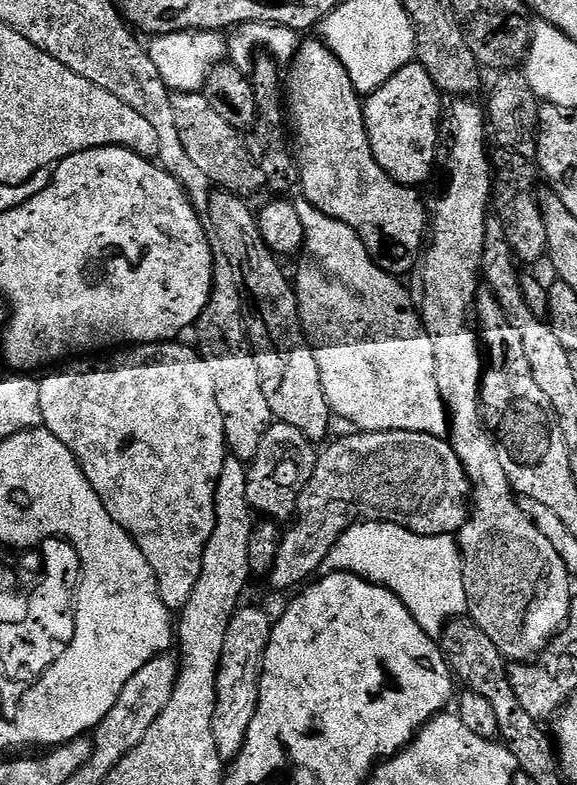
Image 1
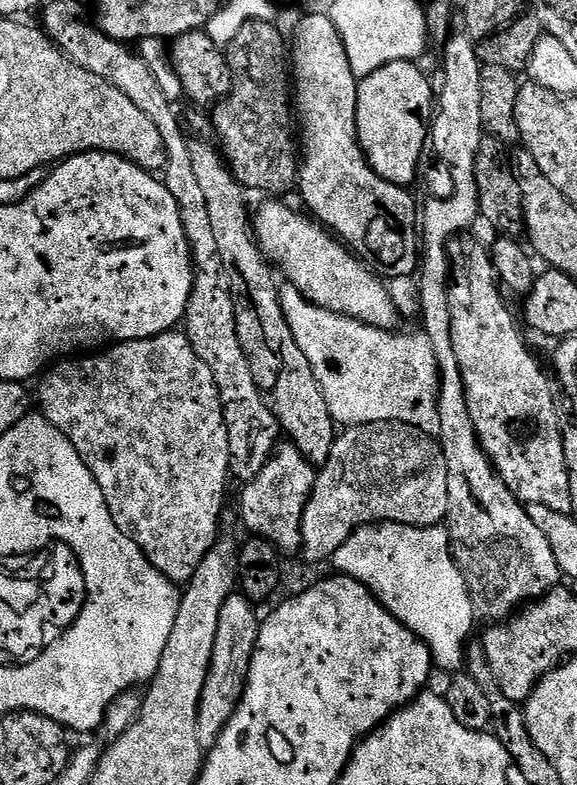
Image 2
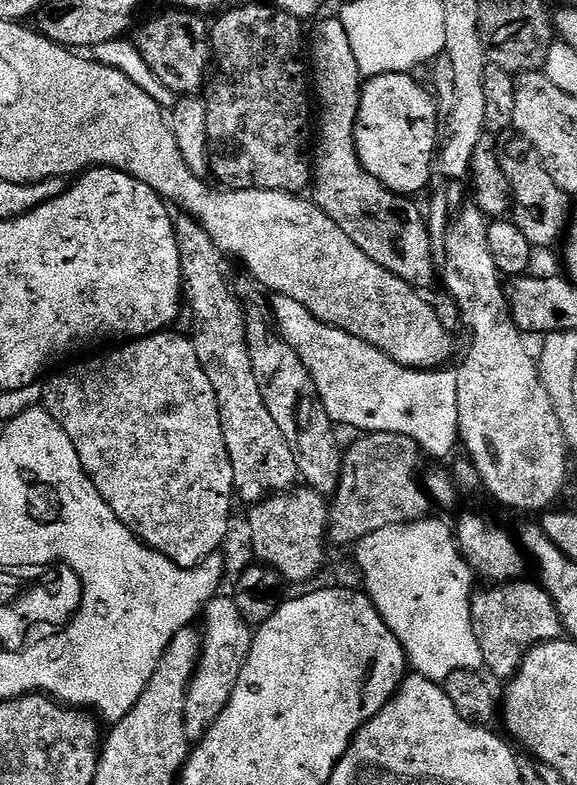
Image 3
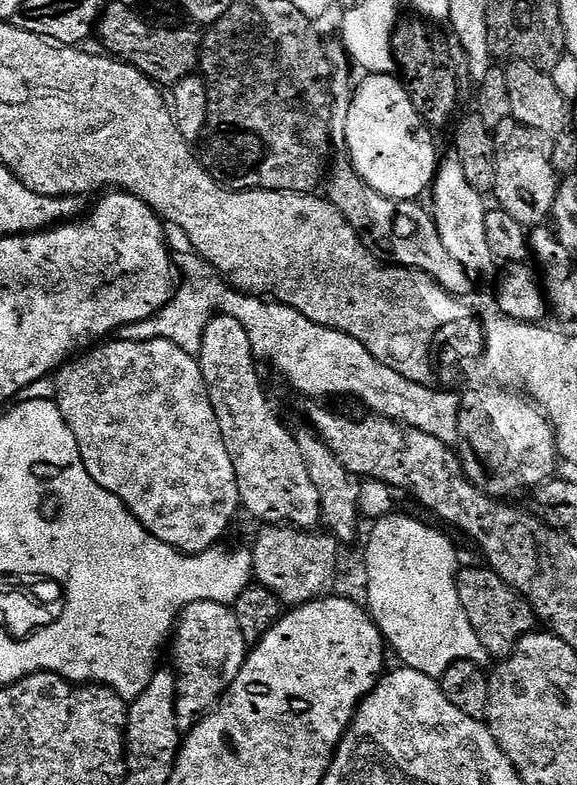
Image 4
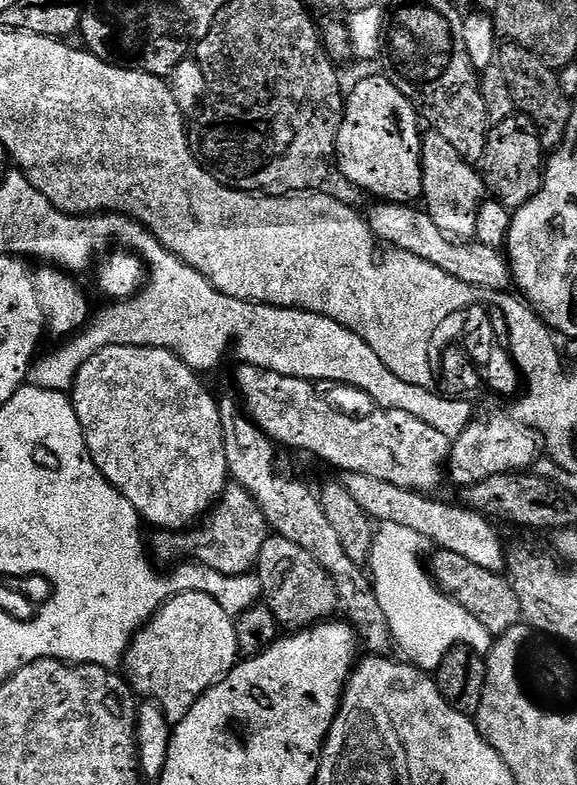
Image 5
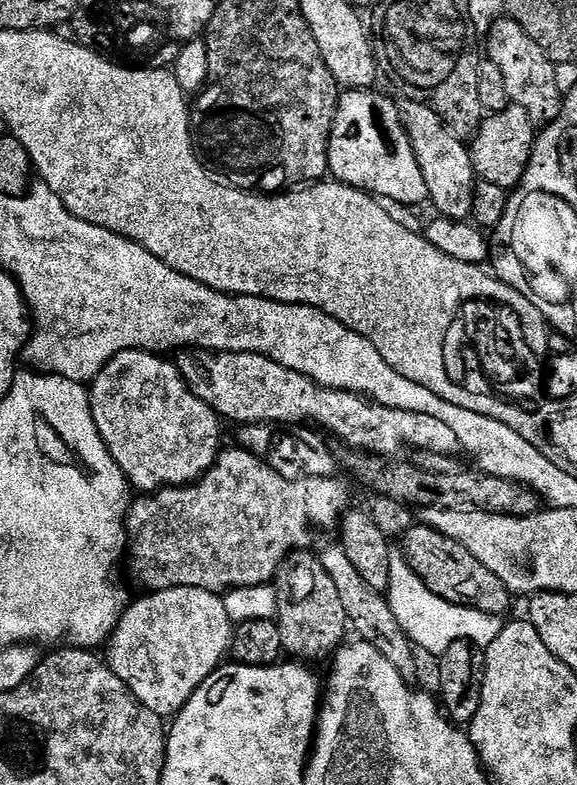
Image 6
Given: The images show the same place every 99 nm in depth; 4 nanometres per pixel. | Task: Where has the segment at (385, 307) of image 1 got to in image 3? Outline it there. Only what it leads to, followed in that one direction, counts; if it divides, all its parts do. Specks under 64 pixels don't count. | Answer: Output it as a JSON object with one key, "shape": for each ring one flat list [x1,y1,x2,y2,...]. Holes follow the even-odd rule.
{"shape":[[273,295,270,303,281,336,302,358,333,424,357,428,360,434,389,432,414,438,436,462,444,462,458,448,455,371,407,368,362,338,323,324,294,298]]}

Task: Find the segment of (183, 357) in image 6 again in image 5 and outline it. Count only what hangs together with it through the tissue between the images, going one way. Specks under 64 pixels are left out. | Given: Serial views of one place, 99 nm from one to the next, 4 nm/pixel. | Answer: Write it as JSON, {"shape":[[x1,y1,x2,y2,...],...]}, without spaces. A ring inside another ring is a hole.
{"shape":[[241,363,236,372,236,388,240,391,242,407,254,424,265,432,277,445,297,448,300,452,309,452,320,460,325,460,332,468,340,468,341,473,370,474,378,482,390,482,390,486,402,486,411,492,424,492,424,476,441,476,445,473,453,441,434,426,406,414,406,410,372,410,369,416,359,420,356,416,347,416,336,408,331,408,322,397,316,396,317,385,311,380,283,376,274,370,259,368,253,364]]}

